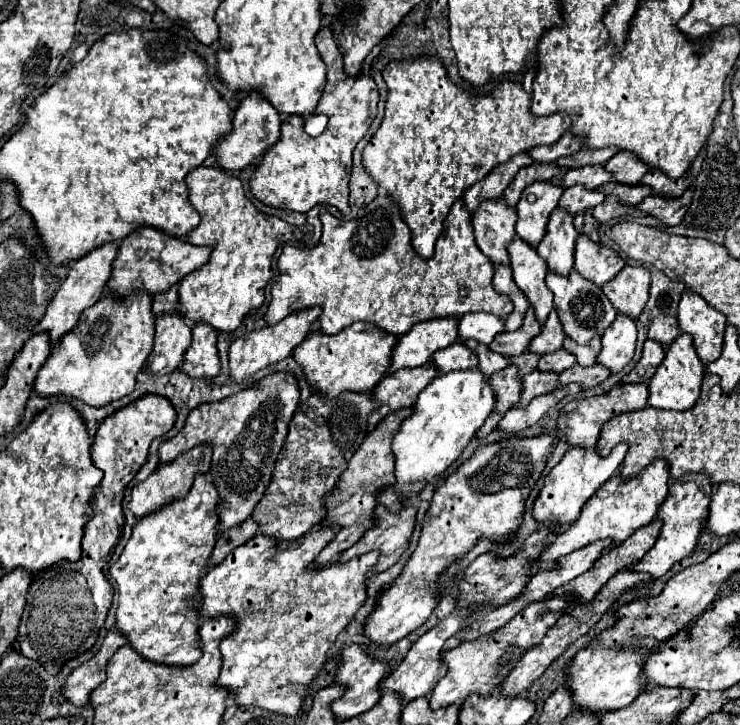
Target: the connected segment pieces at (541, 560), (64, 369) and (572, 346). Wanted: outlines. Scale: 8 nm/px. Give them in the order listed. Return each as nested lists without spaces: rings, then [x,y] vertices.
[[[655,460],[653,466],[647,466],[647,470],[639,472],[639,476],[635,476],[635,478],[627,478],[627,480],[621,480],[621,476],[609,478],[593,494],[593,498],[585,504],[581,518],[575,520],[575,524],[571,524],[571,528],[567,528],[559,536],[555,536],[555,540],[543,548],[541,556],[531,562],[531,572],[535,574],[539,570],[555,570],[555,568],[559,568],[561,556],[567,556],[597,540],[611,540],[611,546],[619,546],[637,528],[647,526],[655,518],[659,504],[663,504],[663,500],[669,492],[667,484],[669,484],[669,468],[661,460]]]
[[[135,290],[129,296],[113,296],[105,292],[81,314],[77,326],[55,342],[37,374],[35,392],[41,396],[65,394],[91,406],[103,406],[131,394],[135,376],[143,370],[147,356],[153,350],[155,316],[151,304],[153,296],[147,290]]]
[[[565,338],[563,348],[565,348],[567,352],[571,352],[571,354],[577,358],[577,364],[581,364],[581,366],[591,366],[591,364],[595,364],[597,354],[601,352],[601,338],[591,340],[591,344],[587,344],[587,346],[575,344],[575,340]]]

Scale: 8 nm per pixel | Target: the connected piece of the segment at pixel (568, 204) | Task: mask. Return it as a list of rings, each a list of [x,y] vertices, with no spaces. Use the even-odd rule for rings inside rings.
[[[575,186],[575,188],[567,188],[559,200],[559,208],[563,208],[567,214],[577,216],[583,210],[591,210],[597,204],[601,204],[605,198],[603,192],[597,190],[585,190],[583,186]]]

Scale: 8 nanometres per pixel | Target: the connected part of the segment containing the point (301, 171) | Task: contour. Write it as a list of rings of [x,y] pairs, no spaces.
[[[329,26],[321,28],[315,40],[317,50],[323,62],[327,64],[327,86],[315,112],[327,114],[329,124],[321,136],[311,138],[303,130],[301,116],[287,116],[283,120],[279,142],[271,146],[267,154],[263,154],[257,172],[251,178],[253,196],[267,206],[309,212],[317,204],[331,204],[343,216],[351,212],[347,188],[351,172],[351,154],[377,114],[379,90],[369,72],[361,72],[357,76],[345,74],[341,52],[333,40],[335,38]]]

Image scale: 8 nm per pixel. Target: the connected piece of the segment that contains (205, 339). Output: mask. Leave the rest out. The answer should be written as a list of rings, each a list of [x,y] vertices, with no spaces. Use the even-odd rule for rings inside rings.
[[[197,322],[193,326],[193,342],[185,352],[185,360],[181,364],[183,372],[195,378],[211,378],[221,370],[219,354],[217,354],[217,332],[215,328]]]

